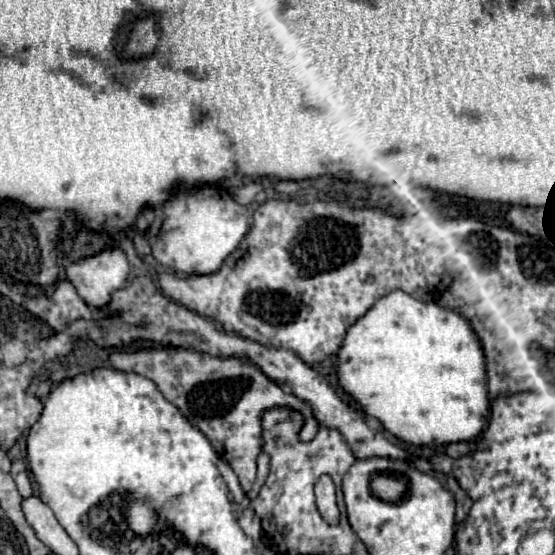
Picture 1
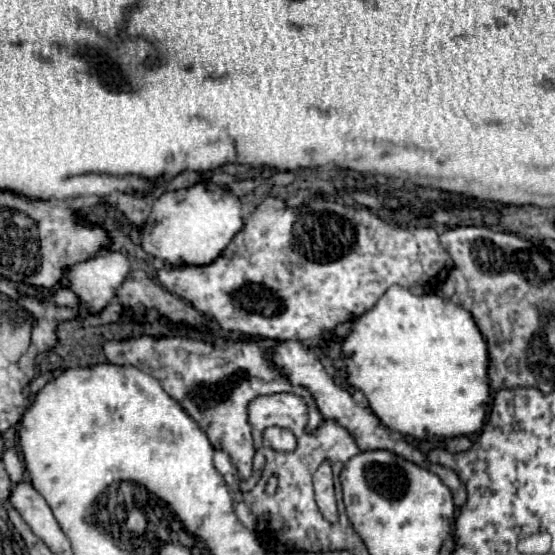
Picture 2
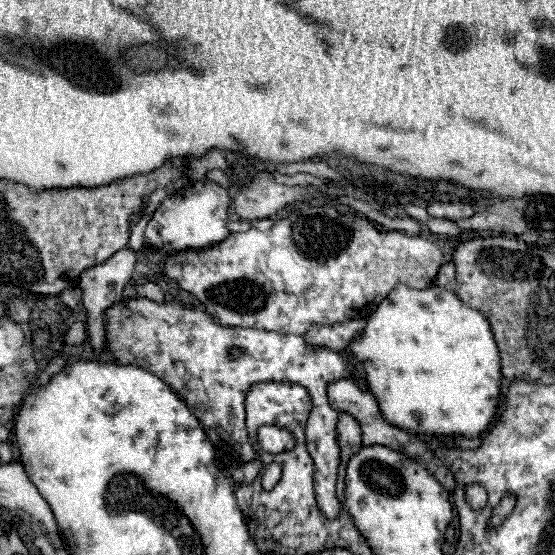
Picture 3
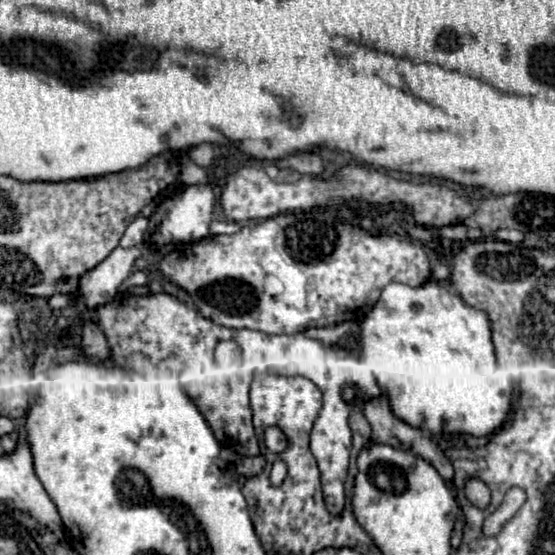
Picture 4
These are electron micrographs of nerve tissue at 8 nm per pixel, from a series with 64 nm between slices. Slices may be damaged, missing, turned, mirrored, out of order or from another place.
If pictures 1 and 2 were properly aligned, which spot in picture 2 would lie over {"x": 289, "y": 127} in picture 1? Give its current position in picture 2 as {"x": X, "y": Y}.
{"x": 286, "y": 123}

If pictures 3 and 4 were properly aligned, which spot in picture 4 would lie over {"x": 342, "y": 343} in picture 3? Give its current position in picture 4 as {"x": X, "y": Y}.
{"x": 335, "y": 344}

